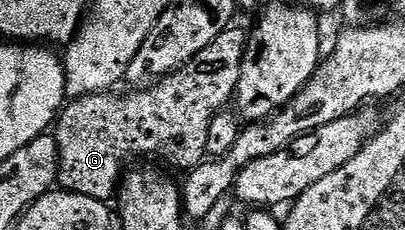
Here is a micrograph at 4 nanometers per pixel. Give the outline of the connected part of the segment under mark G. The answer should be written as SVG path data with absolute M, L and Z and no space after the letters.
M237 28L224 29L195 59L148 87L129 91L133 93L106 91L72 98L55 122L60 188L109 203L119 188L128 157L162 157L180 171L206 160L211 119L237 92L247 40L246 30Z

